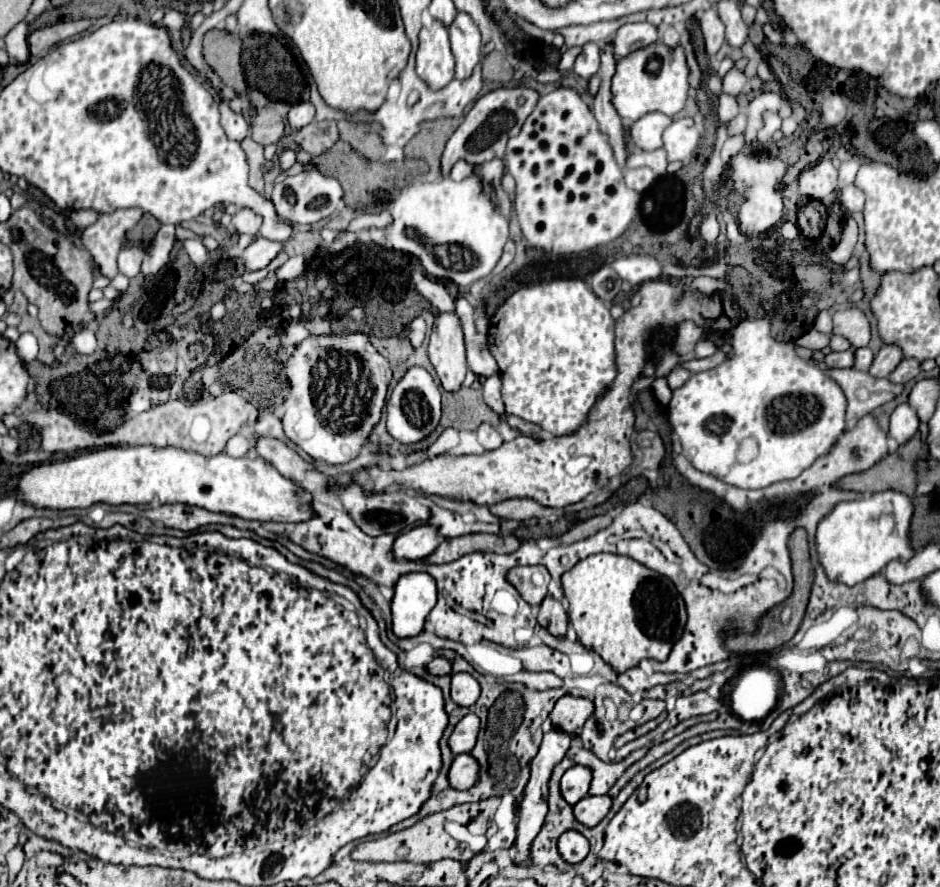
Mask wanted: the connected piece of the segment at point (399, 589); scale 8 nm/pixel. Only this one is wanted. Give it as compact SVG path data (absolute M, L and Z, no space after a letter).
M411 572L399 578L395 584L395 596L391 600L391 610L393 610L393 634L397 638L411 638L423 632L423 624L431 608L437 604L437 586L433 576L427 572Z

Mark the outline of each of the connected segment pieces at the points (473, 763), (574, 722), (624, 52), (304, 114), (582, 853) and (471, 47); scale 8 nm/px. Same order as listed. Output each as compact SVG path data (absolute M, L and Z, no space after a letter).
M457 754L453 756L447 780L457 790L469 790L477 782L479 764L471 754Z
M563 696L557 700L555 710L549 714L549 726L561 728L563 732L575 734L583 728L585 720L593 714L593 702L587 698Z
M649 22L639 24L625 24L617 30L617 36L613 38L615 56L629 56L629 52L635 52L637 48L647 48L649 44L659 42L659 30Z
M299 102L293 104L289 110L289 126L293 128L303 128L315 118L315 106L311 102Z
M569 830L559 838L559 854L563 856L565 862L569 864L577 864L581 860L587 858L589 854L589 842L583 834Z
M457 12L453 24L449 26L451 50L455 56L455 78L463 80L471 76L475 64L481 56L481 34L473 18L467 12Z

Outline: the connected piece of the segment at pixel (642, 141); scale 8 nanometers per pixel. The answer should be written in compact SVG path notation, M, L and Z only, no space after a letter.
M651 112L639 118L631 126L631 140L641 148L641 150L657 150L663 146L661 134L663 130L673 122L673 118L661 114L661 112Z

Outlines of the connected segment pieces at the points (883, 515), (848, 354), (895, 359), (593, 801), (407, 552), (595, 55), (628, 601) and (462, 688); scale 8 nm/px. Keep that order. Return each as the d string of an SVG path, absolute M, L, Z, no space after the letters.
M895 490L875 492L861 500L835 504L817 526L817 554L827 578L831 582L853 586L879 574L891 560L907 560L913 556L909 546L911 514L911 498Z
M845 350L845 352L831 352L825 356L825 366L829 368L851 368L853 366L853 350Z
M895 344L883 346L879 350L879 354L875 356L875 360L873 360L871 368L869 368L869 374L873 378L887 378L897 368L897 364L901 362L901 358L903 356L901 356L901 348L899 346L895 346Z
M585 796L573 806L573 814L577 822L593 828L607 816L609 808L611 808L609 796Z
M431 524L417 526L393 542L393 556L397 560L425 560L441 542L437 528Z
M585 44L583 52L577 56L573 72L585 80L591 80L599 72L599 46L597 44Z
M593 554L585 560L579 560L569 572L563 574L563 590L565 598L569 602L569 614L563 608L561 602L557 602L553 596L547 596L539 608L539 624L549 630L553 636L563 638L567 634L567 626L575 628L579 642L597 652L603 662L607 662L615 672L627 672L629 668L635 668L641 660L651 658L657 662L665 662L671 654L673 644L683 636L685 624L687 624L687 610L681 594L677 592L675 584L665 578L663 574L639 564L637 560L629 556L617 556L617 554Z
M453 674L451 698L457 706L473 706L479 698L479 682L471 674Z

